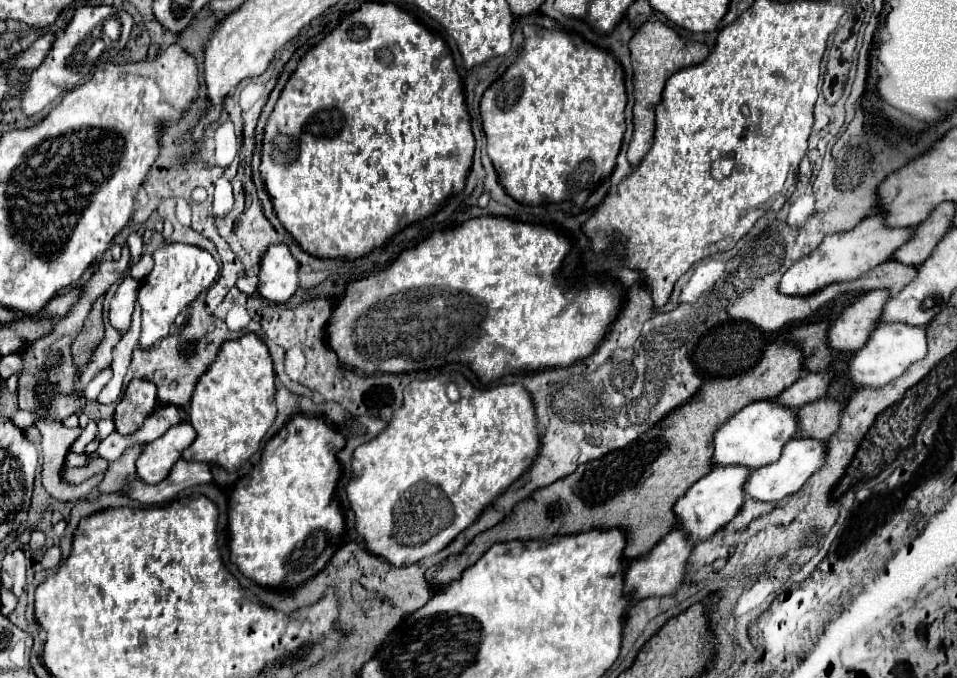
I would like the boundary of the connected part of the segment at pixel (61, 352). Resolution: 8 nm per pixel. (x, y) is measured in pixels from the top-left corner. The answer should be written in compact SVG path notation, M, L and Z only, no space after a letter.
M124 245L120 261L102 261L96 269L96 273L92 275L92 279L84 285L84 295L82 299L70 309L70 313L54 327L54 331L42 339L38 339L36 343L28 345L24 349L24 371L20 377L20 385L18 385L18 409L22 411L34 411L40 415L40 419L44 421L56 421L62 423L66 417L78 413L80 409L84 409L86 401L82 397L74 397L76 389L76 367L70 355L70 345L74 343L74 339L78 337L78 333L82 331L82 323L92 307L92 301L96 297L100 297L102 293L106 293L106 289L116 283L120 279L120 275L124 275L128 271L130 264L130 251L128 245Z

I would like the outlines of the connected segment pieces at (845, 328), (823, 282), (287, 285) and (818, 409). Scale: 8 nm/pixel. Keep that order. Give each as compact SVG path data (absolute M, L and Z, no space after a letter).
M876 289L852 303L830 327L828 341L838 351L858 351L880 323L882 309L890 299L888 289Z
M874 213L874 215L866 217L862 223L858 223L854 229L826 237L814 253L800 259L798 263L794 263L784 273L784 277L780 281L780 291L786 293L786 295L810 295L810 293L816 293L830 283L858 279L860 275L868 273L874 267L892 259L894 253L906 241L910 241L912 235L914 235L912 227L890 229L886 225L886 213Z
M284 243L270 245L260 261L260 295L274 303L286 303L298 291L298 267Z
M820 399L798 409L798 435L828 441L842 421L842 405L834 399Z

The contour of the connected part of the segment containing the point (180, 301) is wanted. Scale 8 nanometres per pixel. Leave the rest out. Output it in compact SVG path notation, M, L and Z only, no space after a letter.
M164 243L154 253L154 269L144 279L138 301L142 307L142 335L140 345L144 349L152 347L156 341L164 339L174 325L174 319L180 311L184 311L188 305L192 305L200 293L204 293L216 279L218 265L214 257L196 245L186 243Z

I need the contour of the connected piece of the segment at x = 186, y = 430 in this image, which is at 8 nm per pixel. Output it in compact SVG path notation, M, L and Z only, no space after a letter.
M184 421L180 425L170 427L156 441L146 443L140 459L136 461L138 477L150 485L164 481L174 461L178 461L184 449L188 449L194 443L194 437L194 427L188 421Z

